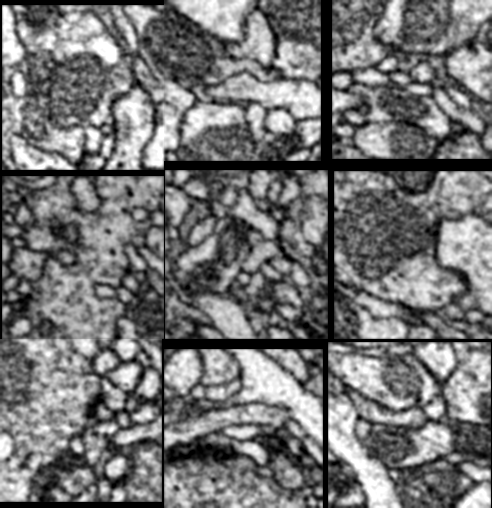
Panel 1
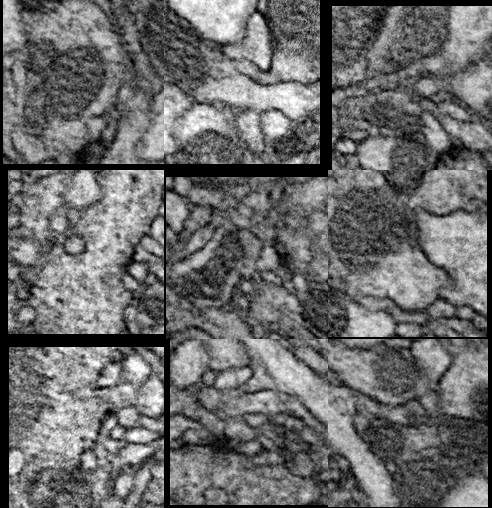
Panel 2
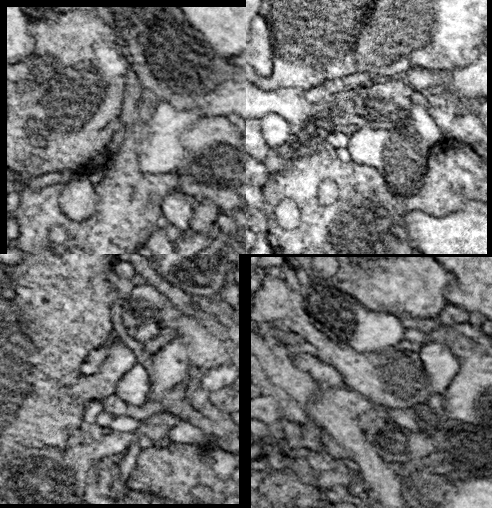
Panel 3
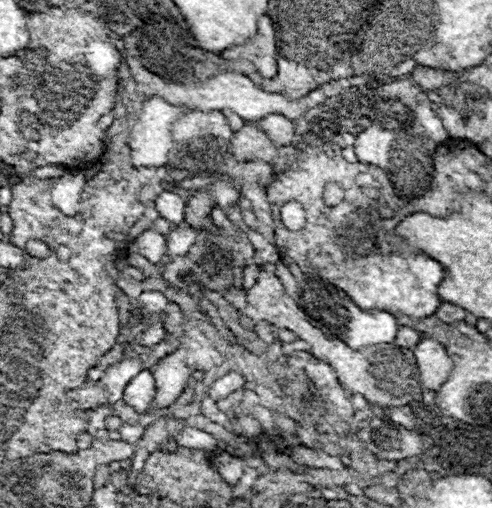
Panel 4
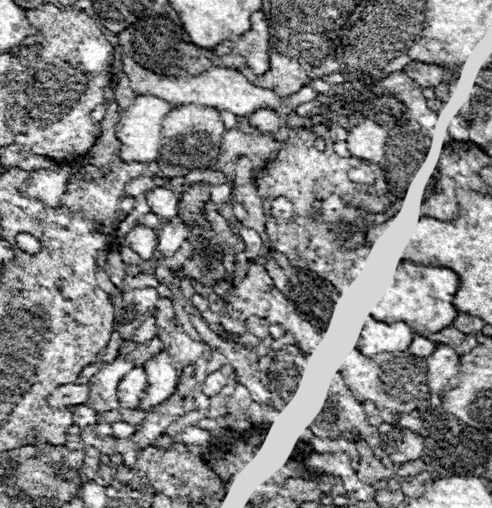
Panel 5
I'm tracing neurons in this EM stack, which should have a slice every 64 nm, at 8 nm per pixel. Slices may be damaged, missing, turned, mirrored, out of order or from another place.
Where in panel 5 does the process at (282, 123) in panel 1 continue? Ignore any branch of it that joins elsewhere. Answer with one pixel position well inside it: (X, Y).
(262, 120)

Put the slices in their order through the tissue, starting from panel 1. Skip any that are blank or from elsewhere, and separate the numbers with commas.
1, 2, 3, 4, 5

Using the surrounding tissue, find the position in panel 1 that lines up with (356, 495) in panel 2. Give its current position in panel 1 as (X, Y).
(358, 500)

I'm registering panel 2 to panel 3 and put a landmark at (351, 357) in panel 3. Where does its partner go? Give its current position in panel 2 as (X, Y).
(342, 352)

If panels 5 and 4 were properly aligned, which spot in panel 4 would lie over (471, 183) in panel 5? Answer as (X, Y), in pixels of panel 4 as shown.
(467, 181)

